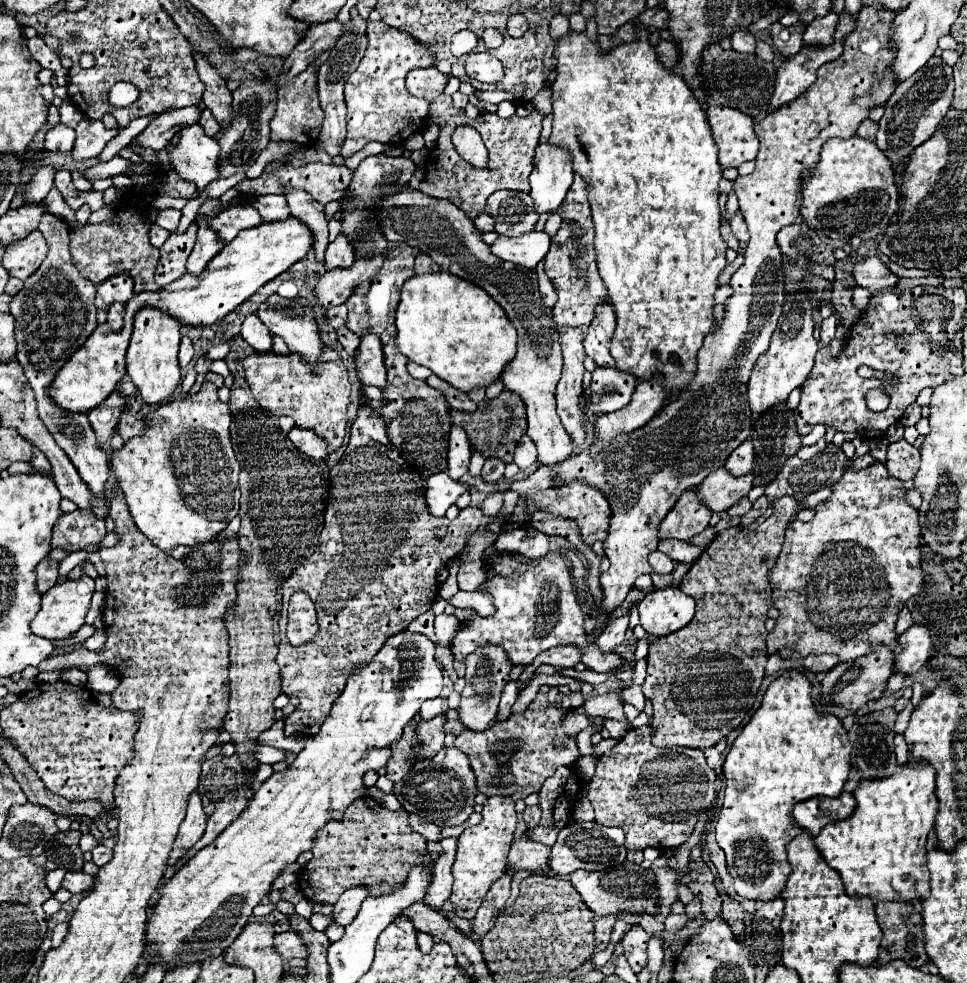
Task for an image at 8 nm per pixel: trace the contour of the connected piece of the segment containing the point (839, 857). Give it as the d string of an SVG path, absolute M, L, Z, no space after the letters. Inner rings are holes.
M910 760L898 764L896 772L886 778L864 778L856 792L854 812L838 822L830 822L816 836L816 848L824 860L840 872L846 892L850 896L872 896L874 900L920 900L928 896L928 868L926 868L926 838L934 826L938 812L938 798L934 792L934 770L924 760Z

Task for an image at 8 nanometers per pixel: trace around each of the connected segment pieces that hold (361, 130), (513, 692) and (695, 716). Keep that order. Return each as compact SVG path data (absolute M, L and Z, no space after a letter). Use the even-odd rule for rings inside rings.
M368 22L366 38L366 54L344 86L348 106L348 136L342 144L344 158L362 150L370 140L380 140L386 144L404 142L410 134L422 130L428 118L428 102L412 96L404 86L404 78L412 68L432 66L434 54L422 42L384 22Z
M512 680L512 682L506 684L506 688L504 688L504 692L502 692L502 698L500 698L500 710L498 710L496 720L504 720L504 718L510 716L510 708L512 708L512 704L516 702L518 692L520 692L520 690L518 690L518 680Z
M792 496L778 498L774 502L772 516L766 518L754 532L744 532L744 528L722 530L702 552L702 556L690 566L690 572L680 584L680 590L696 600L696 614L692 624L686 624L680 632L672 632L670 636L656 638L648 650L648 676L642 684L642 692L654 706L652 742L656 746L714 746L720 738L738 728L754 706L768 660L768 632L764 628L764 622L768 620L766 612L772 606L768 574L782 550L784 530L796 518L800 508L802 504Z

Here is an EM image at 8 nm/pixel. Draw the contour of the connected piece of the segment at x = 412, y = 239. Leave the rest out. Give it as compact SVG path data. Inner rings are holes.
M408 184L402 186L396 194L380 196L376 212L380 230L388 242L404 242L422 252L428 252L428 256L432 256L442 270L450 270L452 274L482 286L502 306L508 320L518 330L518 352L514 360L504 368L500 378L504 386L516 392L526 404L526 434L538 448L538 460L540 464L552 466L572 456L572 438L568 436L556 414L554 398L562 370L558 332L552 320L552 308L544 306L538 292L538 280L532 270L520 268L516 264L506 264L502 260L496 262L490 246L482 240L482 234L478 232L474 222L468 220L468 216L460 208L456 208L448 200L432 198L420 190L412 190Z

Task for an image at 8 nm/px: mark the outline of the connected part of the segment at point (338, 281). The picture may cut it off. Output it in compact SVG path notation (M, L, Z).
M388 248L384 252L378 252L376 256L370 256L368 260L366 258L354 260L354 264L350 268L328 270L314 288L318 302L324 308L344 304L356 286L360 286L364 280L368 280L380 272L386 254L388 254Z

